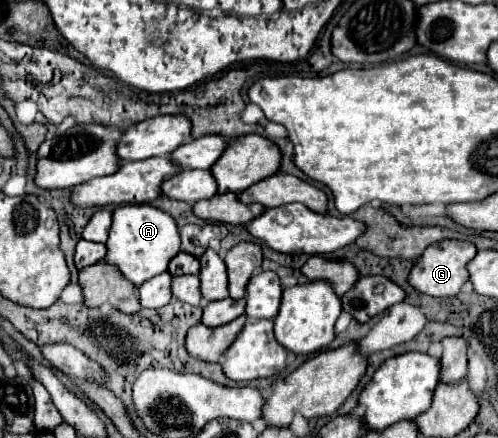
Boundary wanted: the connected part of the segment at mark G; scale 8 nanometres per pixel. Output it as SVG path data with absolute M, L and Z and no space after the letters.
M442 240L426 248L426 252L420 256L420 260L414 262L408 282L412 288L416 288L422 294L434 296L434 298L448 298L456 296L464 282L468 282L468 270L466 264L476 256L476 246L470 242L458 242L458 240Z

